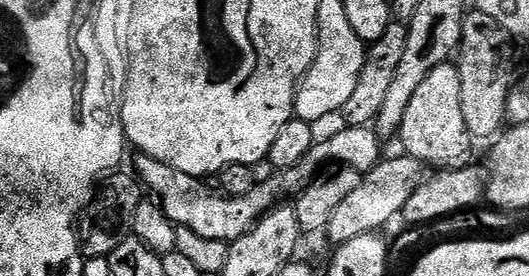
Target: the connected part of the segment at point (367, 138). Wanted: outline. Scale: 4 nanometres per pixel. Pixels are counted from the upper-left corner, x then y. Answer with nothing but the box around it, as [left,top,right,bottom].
[134,125,381,244]

